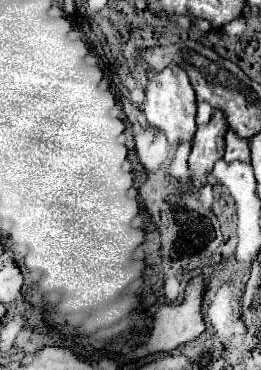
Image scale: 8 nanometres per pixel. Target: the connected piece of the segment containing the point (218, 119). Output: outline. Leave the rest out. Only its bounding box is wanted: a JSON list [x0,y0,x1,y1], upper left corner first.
[188,111,228,189]

